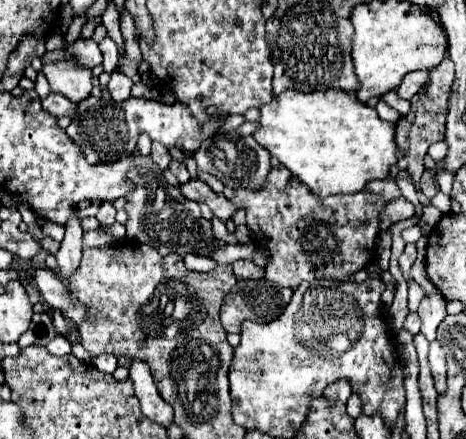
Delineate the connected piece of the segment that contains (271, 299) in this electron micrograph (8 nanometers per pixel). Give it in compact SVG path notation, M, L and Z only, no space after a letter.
M241 280L225 296L221 304L221 324L227 332L241 332L243 320L271 322L291 300L291 288L263 286L257 280Z

